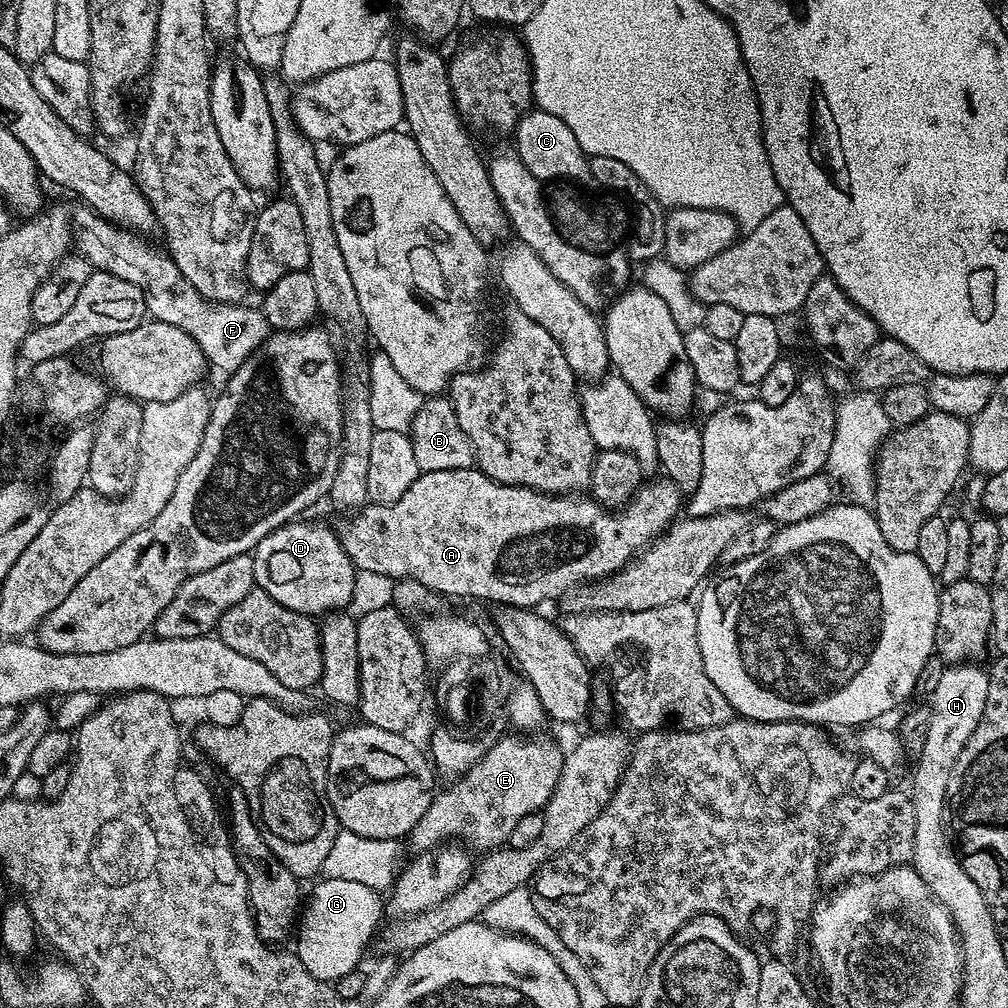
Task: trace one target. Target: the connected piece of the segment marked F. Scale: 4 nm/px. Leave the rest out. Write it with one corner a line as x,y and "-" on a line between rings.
87,205
78,206
71,211
73,245
77,253
86,257
97,271
142,288
149,317
153,321
177,326
190,334
198,342
205,361
211,367
213,365
223,374
236,372
263,344
265,336
271,333
268,319
261,309
250,308
248,304
214,303
202,298
178,270
171,255
162,250
153,250
141,235
115,225

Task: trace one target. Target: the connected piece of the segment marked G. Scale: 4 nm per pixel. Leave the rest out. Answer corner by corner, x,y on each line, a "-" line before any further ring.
330,878
321,881
315,886
309,902
307,899
299,921
296,953
310,974
319,980
335,982
338,977
344,977
359,967
362,954
354,949
373,939
377,931
378,917
383,917
384,914
384,898
377,889
365,886
362,882

